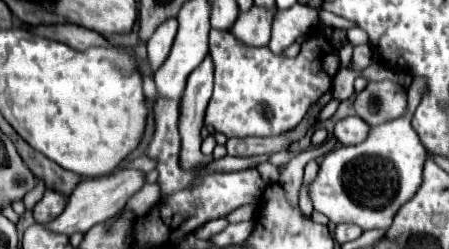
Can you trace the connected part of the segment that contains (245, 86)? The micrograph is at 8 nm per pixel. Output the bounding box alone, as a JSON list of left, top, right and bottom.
[205,27,339,137]

